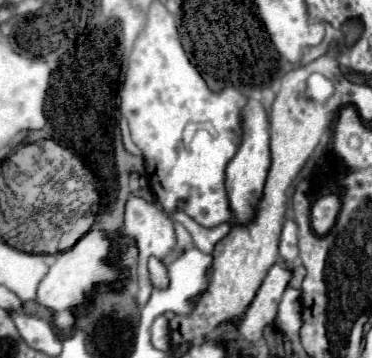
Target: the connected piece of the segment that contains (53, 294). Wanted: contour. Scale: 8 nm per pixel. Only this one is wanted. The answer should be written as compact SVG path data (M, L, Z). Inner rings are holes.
M91 229L87 235L81 237L81 241L77 241L77 245L57 253L57 263L49 269L47 277L41 281L37 291L37 297L39 297L37 301L43 307L49 307L55 311L55 325L63 333L71 331L75 323L75 317L71 311L85 301L85 293L91 291L95 283L109 283L113 281L113 277L117 277L113 269L105 269L105 249L109 249L109 245L105 245L105 237L101 237L101 231Z

